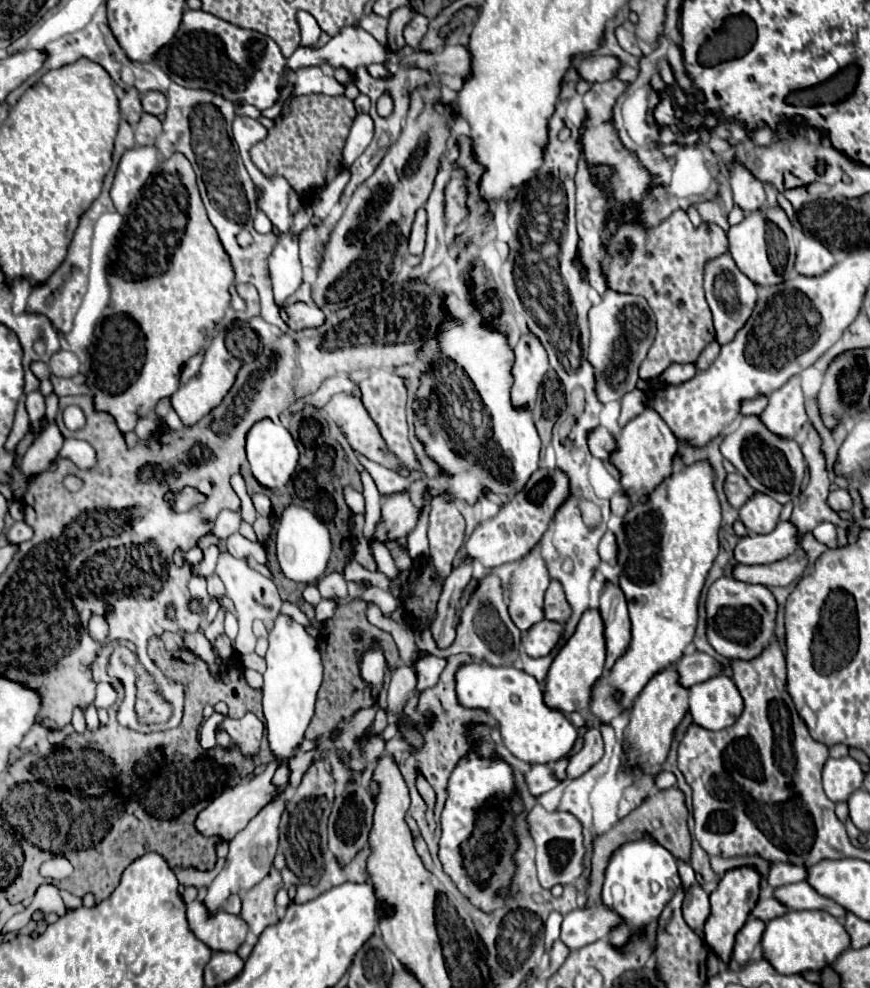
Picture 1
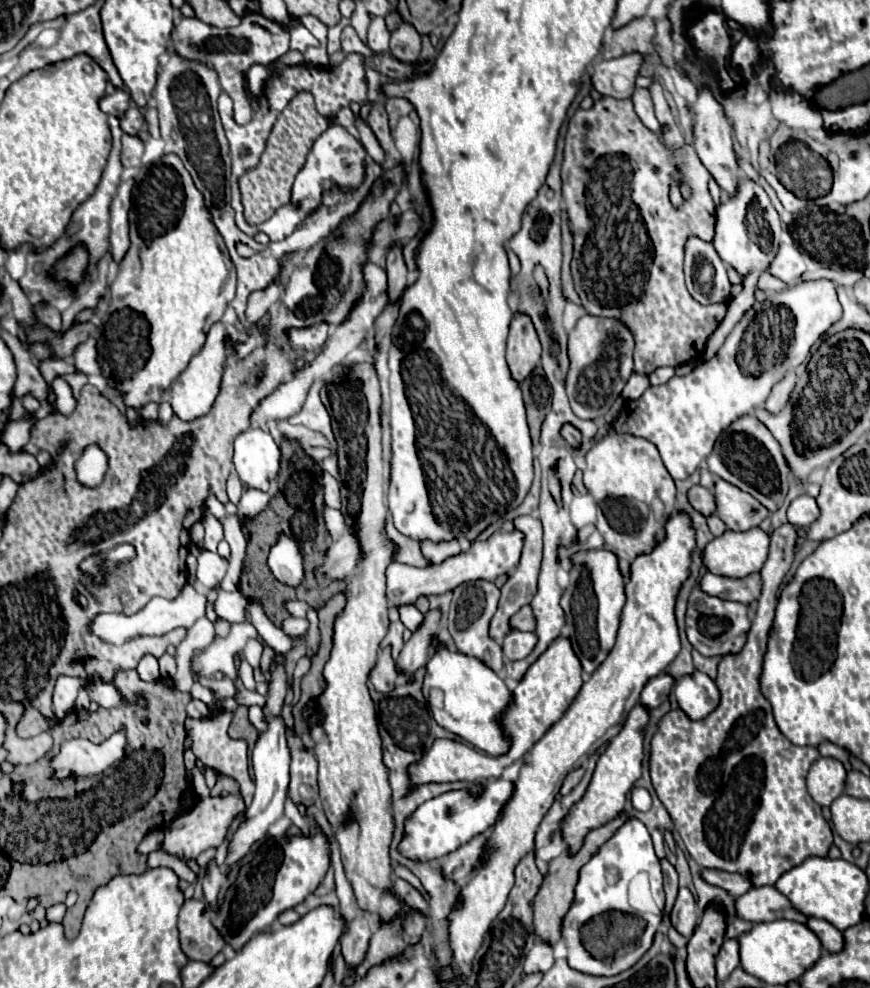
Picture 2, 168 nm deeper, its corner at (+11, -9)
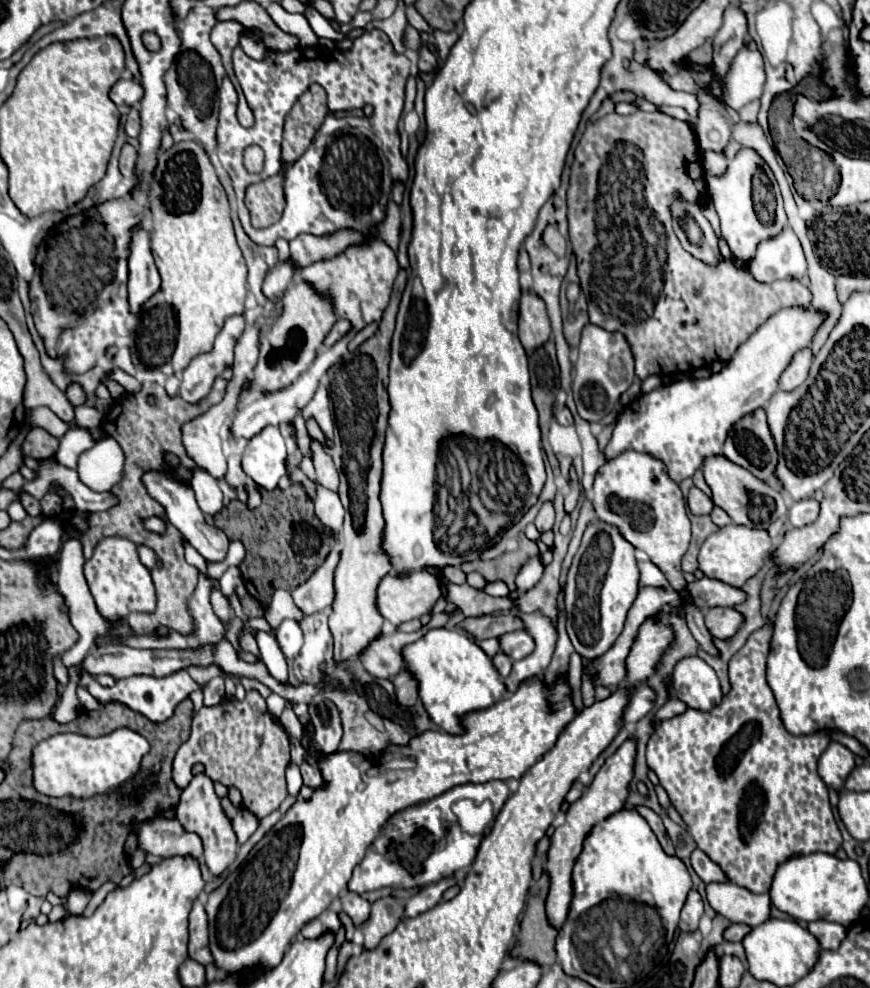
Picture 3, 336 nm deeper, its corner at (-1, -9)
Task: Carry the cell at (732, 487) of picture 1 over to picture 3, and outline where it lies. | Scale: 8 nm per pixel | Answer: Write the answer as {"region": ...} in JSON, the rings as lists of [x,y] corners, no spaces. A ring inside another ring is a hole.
{"region":[[[692,488],[690,490],[690,494],[688,494],[688,498],[686,498],[686,504],[688,504],[688,508],[694,512],[694,514],[710,514],[712,510],[714,510],[714,502],[712,502],[712,498],[708,498],[700,488]]]}

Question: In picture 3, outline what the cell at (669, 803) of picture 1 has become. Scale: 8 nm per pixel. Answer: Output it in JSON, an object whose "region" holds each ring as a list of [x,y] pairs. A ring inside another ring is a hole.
{"region":[[[542,872],[540,880],[530,886],[528,904],[524,910],[524,918],[520,922],[518,948],[514,948],[514,956],[524,954],[542,966],[550,966],[556,962],[556,936],[558,930],[550,924],[546,914],[546,898],[550,890],[550,876]]]}

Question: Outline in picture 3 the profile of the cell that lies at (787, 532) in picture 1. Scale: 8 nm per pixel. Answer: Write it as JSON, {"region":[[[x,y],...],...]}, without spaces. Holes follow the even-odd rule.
{"region":[[[728,524],[718,532],[714,532],[712,536],[708,536],[708,540],[700,548],[698,562],[700,562],[700,570],[708,578],[722,580],[730,586],[744,586],[746,580],[750,580],[764,566],[770,552],[772,552],[772,540],[766,530]]]}

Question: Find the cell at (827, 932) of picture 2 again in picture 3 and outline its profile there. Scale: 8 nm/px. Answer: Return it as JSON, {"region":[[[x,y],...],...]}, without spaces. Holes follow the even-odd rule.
{"region":[[[816,920],[808,924],[808,930],[818,938],[820,946],[826,950],[836,950],[846,938],[846,928],[842,924],[834,924],[828,920]]]}

